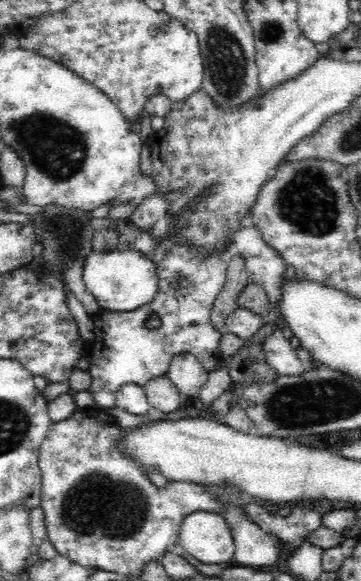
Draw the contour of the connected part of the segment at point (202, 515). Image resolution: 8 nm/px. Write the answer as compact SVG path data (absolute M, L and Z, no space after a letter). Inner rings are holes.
M200 510L188 514L182 521L177 544L186 551L187 557L204 564L233 564L235 543L230 525L220 514Z

